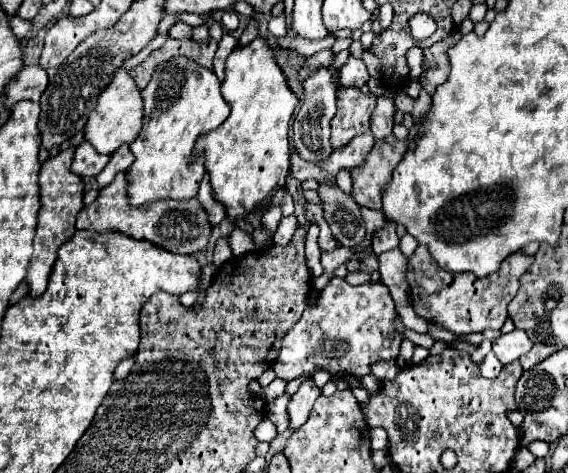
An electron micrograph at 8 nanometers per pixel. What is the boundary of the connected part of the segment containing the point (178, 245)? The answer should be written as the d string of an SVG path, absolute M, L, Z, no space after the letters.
M119 173L105 189L99 191L99 197L85 209L81 209L77 223L77 229L91 229L97 233L123 233L131 239L143 239L151 241L153 245L159 245L171 253L181 255L193 255L207 247L211 225L207 221L207 213L201 209L197 199L191 201L155 201L151 205L131 207L127 203L127 181L125 173Z

